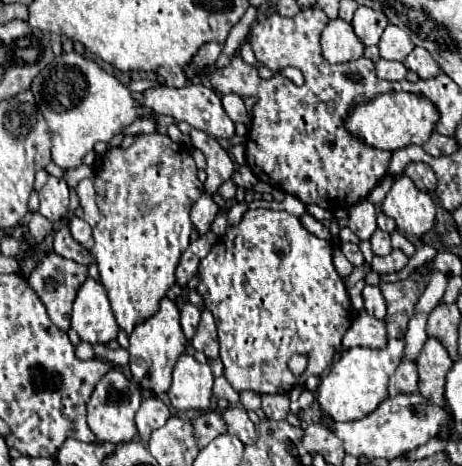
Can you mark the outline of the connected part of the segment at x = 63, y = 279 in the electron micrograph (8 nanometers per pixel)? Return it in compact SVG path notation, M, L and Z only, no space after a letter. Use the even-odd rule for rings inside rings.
M56 252L46 254L40 264L30 272L28 276L28 284L32 286L32 290L36 292L36 296L44 302L50 320L58 326L58 330L68 332L70 328L70 312L72 312L72 302L76 298L78 288L84 284L84 280L88 278L88 268L80 266L78 262L72 262L68 258L60 258Z

